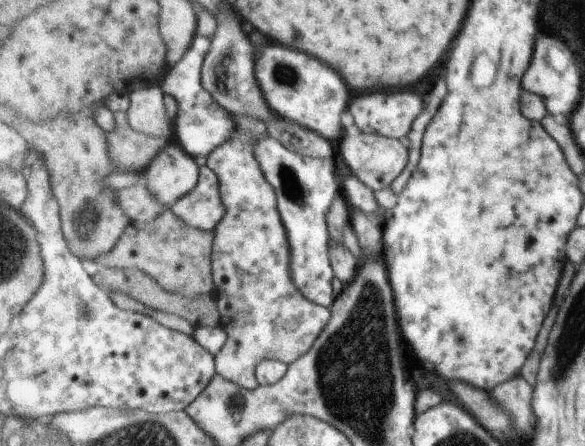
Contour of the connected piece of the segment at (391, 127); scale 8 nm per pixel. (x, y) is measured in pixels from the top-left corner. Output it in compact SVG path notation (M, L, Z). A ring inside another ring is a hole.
M373 92L357 96L350 106L356 126L363 133L375 133L397 140L407 141L413 123L423 112L423 100L415 92Z

